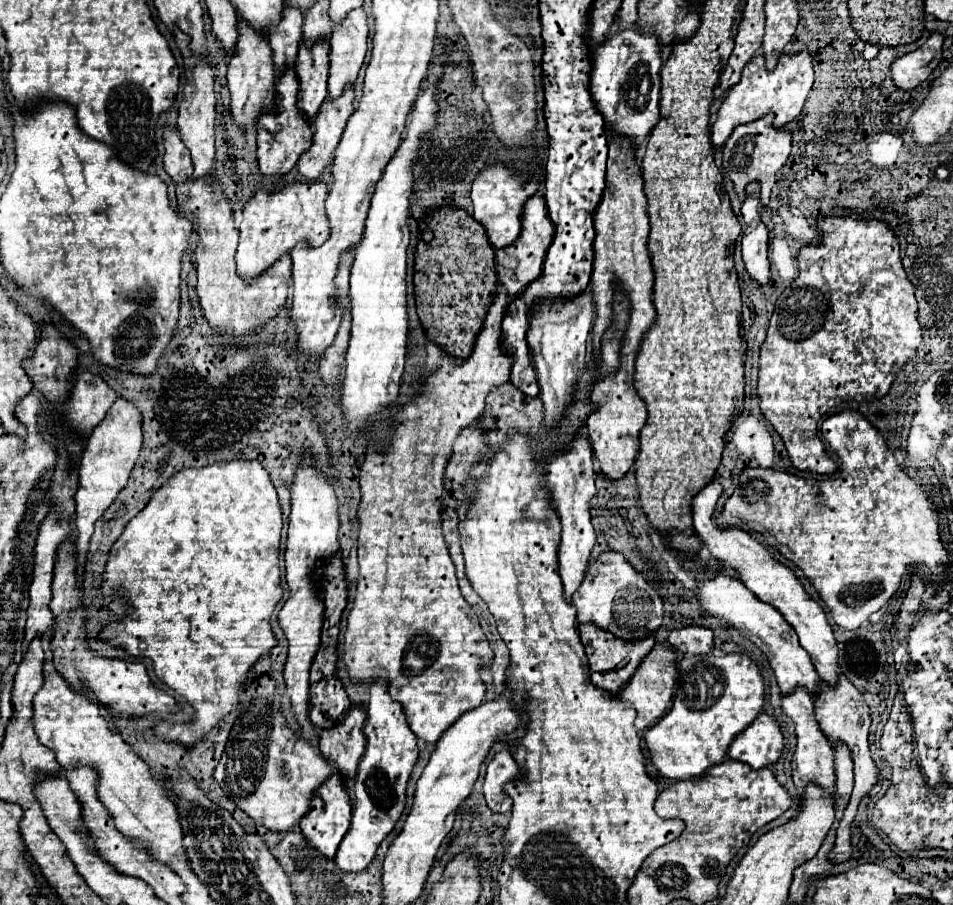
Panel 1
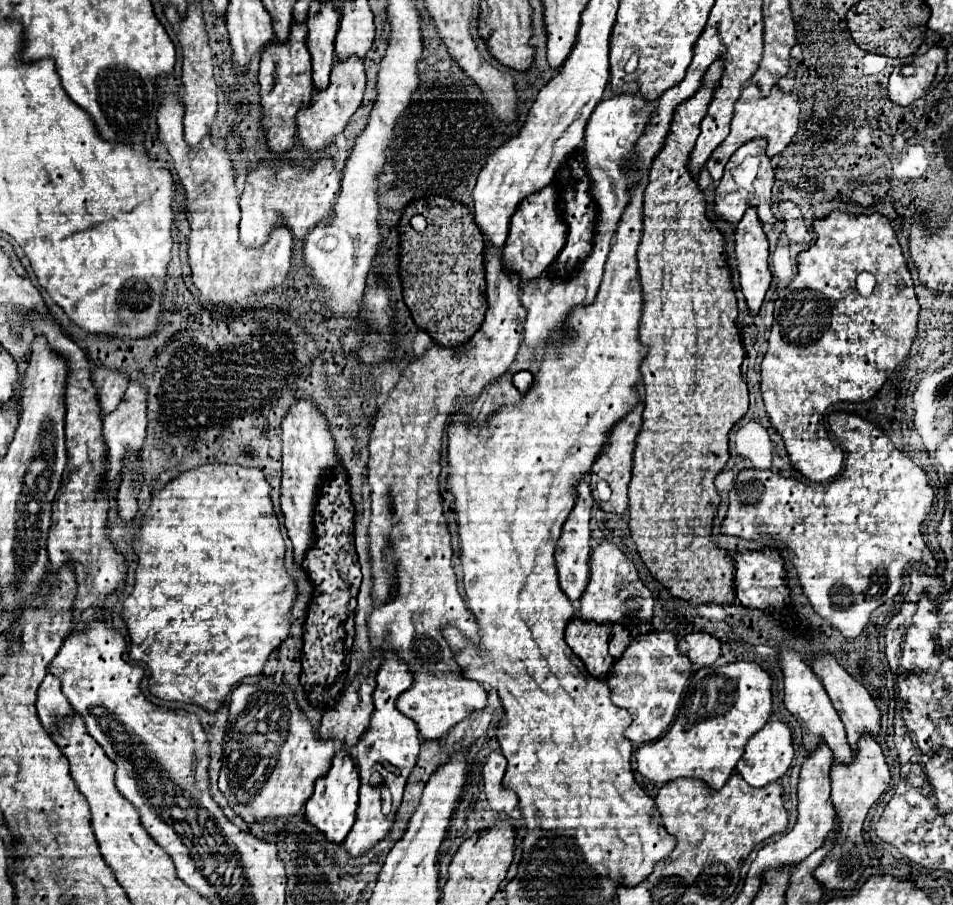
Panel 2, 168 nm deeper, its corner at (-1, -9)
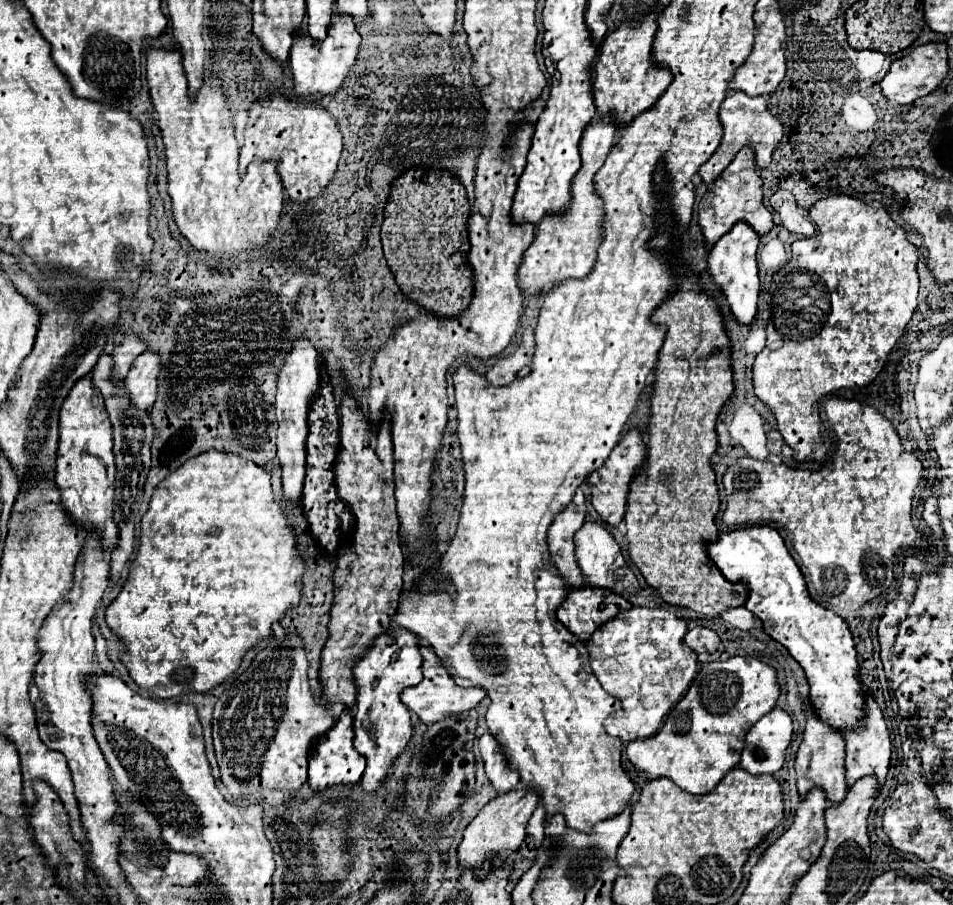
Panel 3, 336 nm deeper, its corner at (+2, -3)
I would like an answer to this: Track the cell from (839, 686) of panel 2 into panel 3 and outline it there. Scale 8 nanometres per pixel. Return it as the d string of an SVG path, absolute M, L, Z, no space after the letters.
M865 693L865 715L861 725L857 725L857 729L849 729L849 733L845 735L845 743L847 743L847 759L845 759L845 769L847 769L847 785L853 785L859 777L873 773L879 783L885 781L887 769L889 769L889 757L891 757L891 741L889 741L889 733L881 715L881 709L877 705L877 701L873 699L871 693Z

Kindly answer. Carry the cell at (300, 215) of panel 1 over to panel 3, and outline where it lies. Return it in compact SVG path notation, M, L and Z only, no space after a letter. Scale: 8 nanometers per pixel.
M283 95L253 103L245 127L245 143L239 155L241 177L253 161L275 161L277 175L291 201L309 201L323 195L337 171L343 143L335 117L319 105L295 105Z

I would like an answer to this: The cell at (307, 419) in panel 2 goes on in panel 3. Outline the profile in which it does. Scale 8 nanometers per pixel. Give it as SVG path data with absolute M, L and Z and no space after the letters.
M297 341L293 345L293 351L287 355L279 381L277 381L277 423L279 423L279 433L277 433L277 457L281 461L281 491L283 499L287 505L297 507L303 491L303 479L305 479L305 441L309 435L309 403L313 403L313 397L317 397L317 389L321 385L321 375L319 375L319 363L317 363L317 351L309 341Z

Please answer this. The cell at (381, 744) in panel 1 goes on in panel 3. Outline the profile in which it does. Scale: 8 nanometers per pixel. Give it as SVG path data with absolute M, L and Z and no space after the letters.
M389 627L381 637L375 639L371 649L357 661L353 673L359 687L357 707L353 711L353 731L355 731L353 745L357 753L361 753L367 759L367 769L359 785L363 793L371 793L385 783L387 773L393 769L397 757L403 753L403 749L413 737L411 713L399 701L399 693L405 687L417 685L423 679L419 637L407 629Z

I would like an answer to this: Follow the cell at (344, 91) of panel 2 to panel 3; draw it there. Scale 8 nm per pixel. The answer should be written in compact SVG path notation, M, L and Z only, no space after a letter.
M337 13L333 15L327 39L321 45L315 45L313 39L307 37L305 33L297 37L297 41L291 47L291 57L289 57L295 93L301 97L335 95L343 87L345 79L349 77L349 71L355 67L359 47L361 47L361 35L357 33L353 19L347 15L337 15Z

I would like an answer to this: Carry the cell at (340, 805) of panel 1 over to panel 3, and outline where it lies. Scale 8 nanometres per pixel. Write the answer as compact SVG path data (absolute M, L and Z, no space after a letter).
M343 711L337 725L325 735L319 737L311 747L309 755L309 787L317 793L327 787L353 787L361 779L365 769L365 757L353 749L353 717L351 711Z

